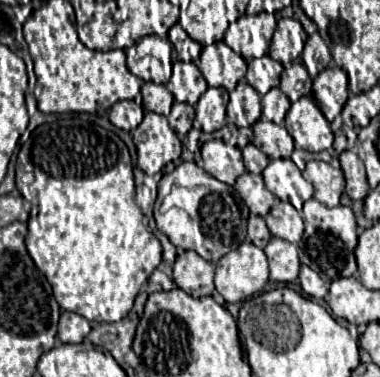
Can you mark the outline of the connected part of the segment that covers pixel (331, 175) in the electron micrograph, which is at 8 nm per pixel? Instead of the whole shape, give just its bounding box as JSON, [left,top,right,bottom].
[304,161,344,207]

